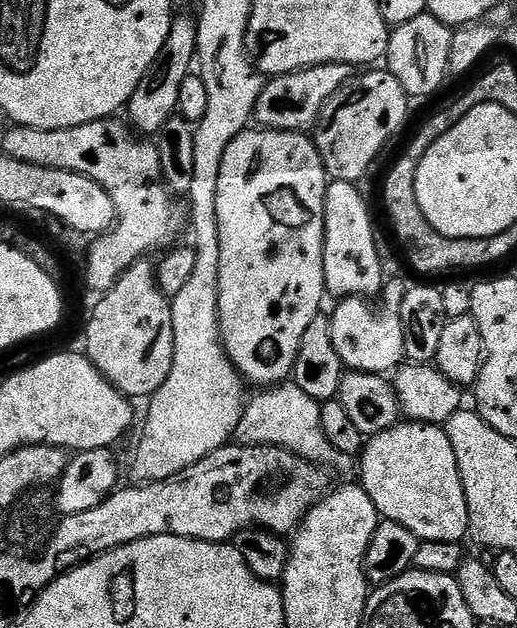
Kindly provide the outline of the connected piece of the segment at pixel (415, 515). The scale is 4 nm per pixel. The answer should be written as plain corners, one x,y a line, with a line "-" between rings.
399,421
394,427
379,435
369,436
362,448
362,479
360,485
372,497
372,505
376,505
382,519
396,521
396,525
404,525
404,529
412,529
419,541
439,543
452,541
462,543
469,536
468,501
464,497
464,485
458,468
458,458
452,449
452,441
448,441
445,430
433,423
415,423

